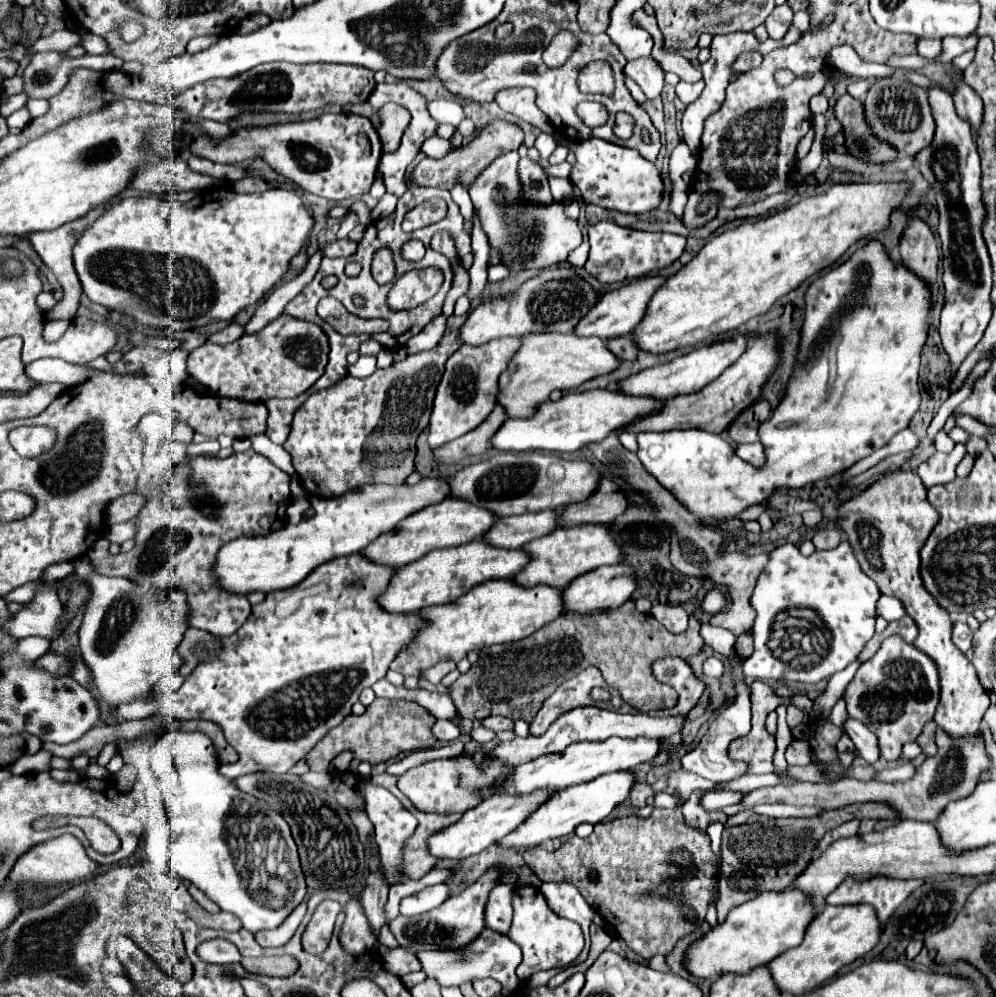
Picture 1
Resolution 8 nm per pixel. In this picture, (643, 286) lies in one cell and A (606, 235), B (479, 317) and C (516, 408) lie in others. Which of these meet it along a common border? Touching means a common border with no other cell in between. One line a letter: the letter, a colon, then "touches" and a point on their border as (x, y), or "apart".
A: touches (634, 279)
B: touches (584, 315)
C: touches (588, 337)

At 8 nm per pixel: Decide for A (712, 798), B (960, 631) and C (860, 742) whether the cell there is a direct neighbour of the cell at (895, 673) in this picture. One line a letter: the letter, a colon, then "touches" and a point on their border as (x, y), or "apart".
A: apart
B: apart
C: touches (869, 729)

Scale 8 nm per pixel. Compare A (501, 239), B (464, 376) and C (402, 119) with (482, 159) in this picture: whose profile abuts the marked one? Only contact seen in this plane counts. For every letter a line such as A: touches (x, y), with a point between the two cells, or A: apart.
A: touches (488, 166)
B: apart
C: apart

